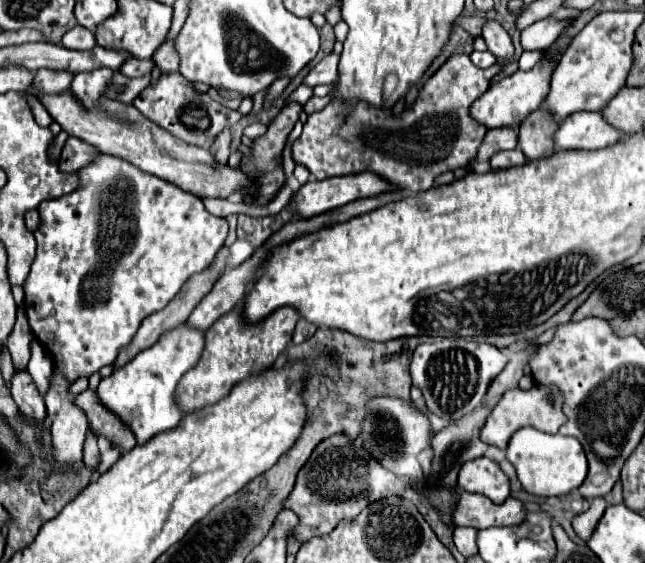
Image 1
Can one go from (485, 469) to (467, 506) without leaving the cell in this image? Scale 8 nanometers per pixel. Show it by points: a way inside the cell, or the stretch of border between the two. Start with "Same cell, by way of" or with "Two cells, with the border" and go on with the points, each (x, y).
Two cells, with the border (461, 490), (484, 494), (485, 496), (487, 496), (487, 498), (490, 498), (495, 504), (503, 504), (503, 502), (505, 500), (508, 500), (510, 497)

